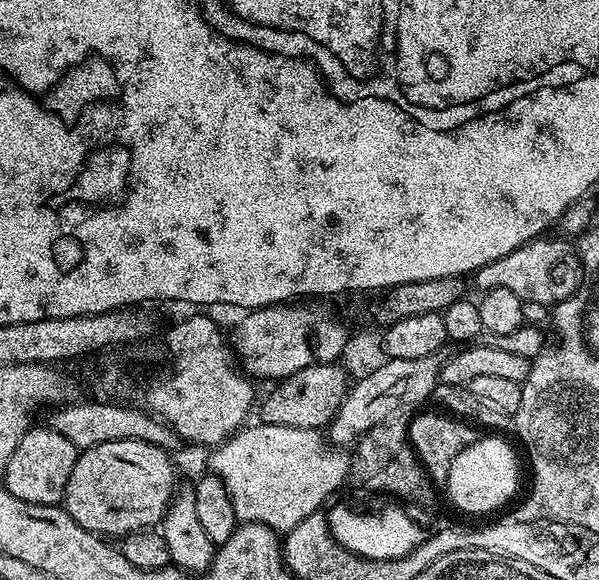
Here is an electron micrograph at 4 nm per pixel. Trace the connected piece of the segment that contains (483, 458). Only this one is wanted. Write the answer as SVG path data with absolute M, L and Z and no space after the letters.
M481 435L454 462L450 462L448 471L448 500L460 512L469 512L472 516L480 516L483 512L492 512L500 508L516 492L516 483L520 480L520 468L516 465L517 449L503 440L503 435Z

